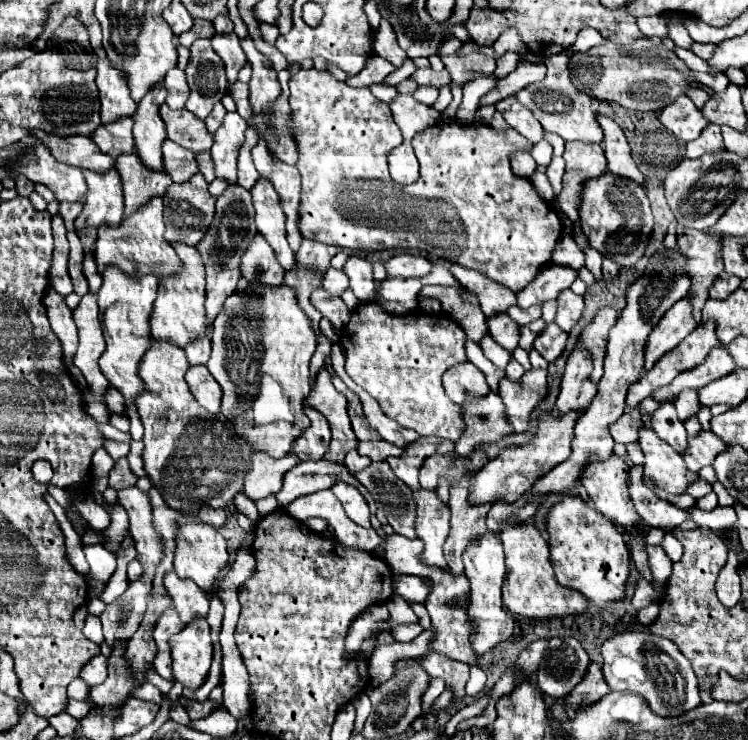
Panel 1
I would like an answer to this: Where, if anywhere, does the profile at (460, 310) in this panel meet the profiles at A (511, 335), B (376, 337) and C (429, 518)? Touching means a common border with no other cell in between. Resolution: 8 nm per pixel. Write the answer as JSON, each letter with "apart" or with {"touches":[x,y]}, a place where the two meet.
{"A":{"touches":[486,324]},"B":{"touches":[459,325]},"C":"apart"}

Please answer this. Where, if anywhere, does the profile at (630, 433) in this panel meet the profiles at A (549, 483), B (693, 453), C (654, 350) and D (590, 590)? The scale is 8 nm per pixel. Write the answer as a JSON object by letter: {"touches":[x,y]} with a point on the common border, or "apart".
{"A":{"touches":[612,423]},"B":"apart","C":"apart","D":"apart"}

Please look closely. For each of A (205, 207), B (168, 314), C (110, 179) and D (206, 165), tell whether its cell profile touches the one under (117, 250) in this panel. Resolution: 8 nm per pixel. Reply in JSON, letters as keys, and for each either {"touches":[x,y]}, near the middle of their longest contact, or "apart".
{"A":{"touches":[164,223]},"B":{"touches":[179,259]},"C":{"touches":[111,227]},"D":"apart"}

